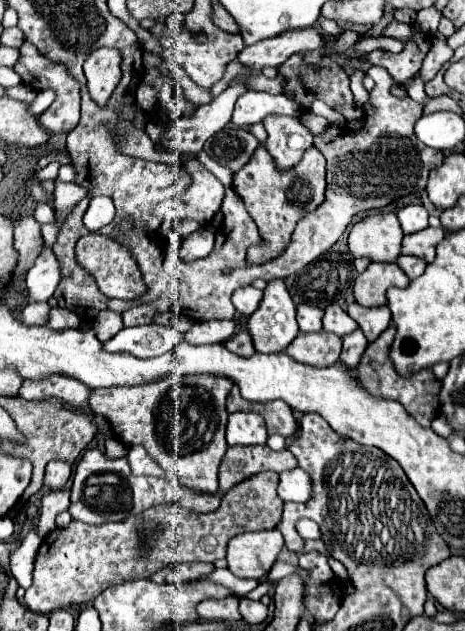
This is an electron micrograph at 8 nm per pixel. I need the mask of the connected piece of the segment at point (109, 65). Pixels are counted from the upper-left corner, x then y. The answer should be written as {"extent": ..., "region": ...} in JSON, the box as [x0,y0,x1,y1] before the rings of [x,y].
{"extent":[85,48,121,106],"region":[[[99,48],[95,50],[87,62],[85,62],[85,76],[89,80],[89,94],[91,98],[99,104],[99,106],[105,106],[105,102],[109,100],[109,96],[113,94],[115,90],[115,84],[121,80],[121,54],[115,50],[115,48]]]}

